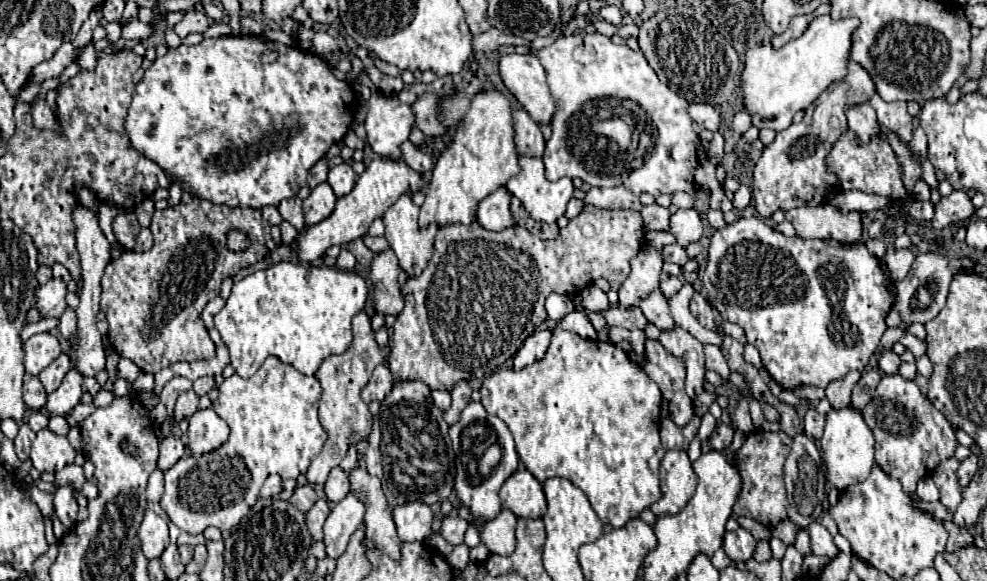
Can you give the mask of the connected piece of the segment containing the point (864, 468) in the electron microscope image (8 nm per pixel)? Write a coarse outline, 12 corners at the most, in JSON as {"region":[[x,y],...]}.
{"region":[[852,405],[828,411],[820,447],[838,491],[874,463],[874,435]]}

